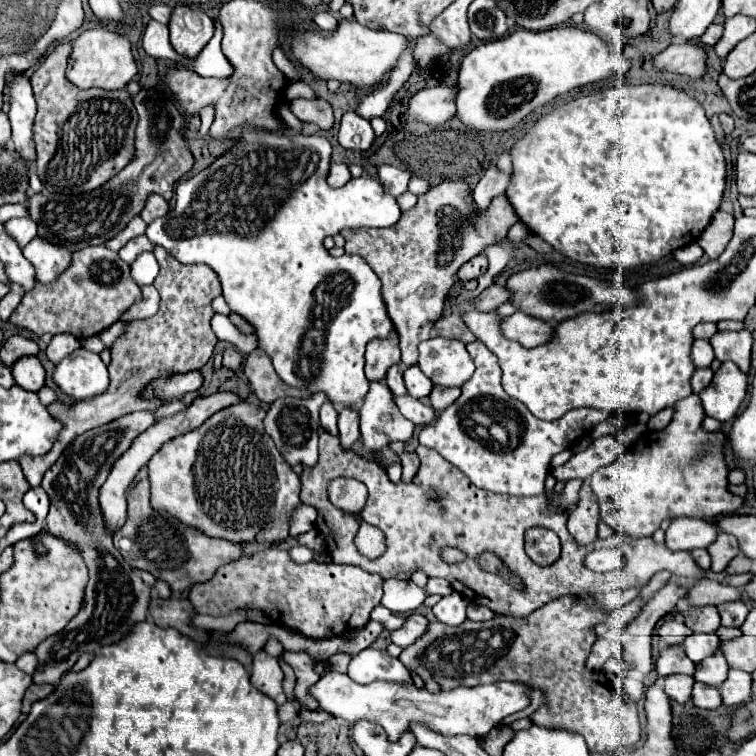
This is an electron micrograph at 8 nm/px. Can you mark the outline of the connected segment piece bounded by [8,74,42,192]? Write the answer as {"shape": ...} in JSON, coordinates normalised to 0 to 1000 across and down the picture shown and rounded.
{"shape":[[[24,98],[16,106],[13,114],[13,164],[16,164],[16,193],[21,206],[32,214],[40,241],[42,254],[53,254],[56,243],[53,235],[45,225],[45,214],[48,214],[48,190],[45,190],[45,153],[48,153],[48,132],[40,116],[40,108],[32,98]]]}

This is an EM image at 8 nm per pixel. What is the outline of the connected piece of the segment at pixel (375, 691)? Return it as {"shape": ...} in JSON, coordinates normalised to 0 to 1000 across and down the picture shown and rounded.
{"shape":[[[434,889],[431,894],[426,894],[415,907],[410,907],[410,921],[421,929],[421,939],[434,942],[442,950],[452,950],[463,958],[468,958],[476,950],[484,952],[495,952],[500,958],[505,958],[511,963],[511,971],[516,979],[524,979],[526,971],[532,971],[534,966],[540,966],[542,955],[563,955],[569,963],[574,963],[577,968],[587,968],[587,974],[603,974],[603,971],[619,971],[627,976],[638,976],[643,974],[653,960],[659,960],[669,947],[696,937],[701,931],[701,907],[690,905],[690,902],[653,902],[653,905],[638,905],[638,907],[627,907],[627,910],[601,910],[595,915],[582,915],[582,918],[569,918],[563,910],[556,913],[550,907],[532,907],[532,905],[521,905],[521,902],[492,902],[492,905],[468,905],[458,892],[447,892],[447,889]]]}

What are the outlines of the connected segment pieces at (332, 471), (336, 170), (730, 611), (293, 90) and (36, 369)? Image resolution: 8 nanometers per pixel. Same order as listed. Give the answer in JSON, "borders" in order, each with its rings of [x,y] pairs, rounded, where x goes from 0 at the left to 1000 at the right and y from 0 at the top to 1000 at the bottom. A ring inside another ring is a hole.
{"borders":[[[[423,566],[423,606],[415,619],[402,619],[397,627],[399,667],[418,672],[418,701],[429,706],[431,730],[437,733],[442,746],[466,746],[476,749],[484,757],[500,757],[505,765],[526,765],[542,767],[548,754],[561,754],[566,762],[590,765],[598,778],[614,788],[619,796],[646,802],[656,812],[672,812],[680,817],[696,817],[714,802],[757,786],[757,788],[775,788],[791,783],[812,783],[828,778],[847,778],[860,770],[860,765],[873,757],[884,754],[897,762],[910,765],[947,765],[942,754],[929,754],[913,730],[886,730],[878,720],[868,720],[862,712],[831,712],[812,704],[810,714],[788,714],[780,722],[767,722],[754,712],[749,704],[749,683],[743,675],[725,677],[722,656],[664,656],[638,646],[630,646],[622,632],[614,630],[606,619],[590,611],[579,598],[566,595],[563,590],[553,590],[550,601],[556,606],[556,622],[545,640],[521,640],[513,635],[511,624],[489,608],[471,603],[466,598],[452,598],[447,593],[447,579],[429,571]],[[442,632],[471,632],[487,646],[487,661],[479,675],[479,688],[503,698],[511,709],[511,730],[503,738],[484,738],[474,730],[468,720],[468,709],[476,698],[474,685],[450,677],[434,661],[434,640]],[[426,680],[426,690],[423,690]],[[714,696],[730,698],[741,717],[743,733],[728,749],[714,749],[698,738],[693,730],[693,704],[696,698]],[[585,725],[606,725],[616,733],[616,738],[606,746],[590,746],[582,735]],[[788,725],[817,725],[825,733],[828,746],[812,757],[783,757],[772,749],[775,733]],[[640,730],[656,733],[664,746],[690,770],[690,780],[680,778],[664,762],[643,757],[632,738]]],[[[437,217],[437,230],[434,230],[434,243],[439,249],[450,249],[463,238],[463,228],[458,217]]],[[[971,794],[971,796],[960,796],[950,802],[950,810],[955,815],[955,825],[958,828],[971,828],[979,831],[989,815],[989,802],[981,794]]],[[[389,108],[380,116],[380,130],[381,132],[388,132],[394,128],[402,128],[406,131],[419,130],[419,126],[403,108]]],[[[32,471],[16,481],[16,497],[24,511],[50,519],[58,508],[58,487],[48,471]]]]}

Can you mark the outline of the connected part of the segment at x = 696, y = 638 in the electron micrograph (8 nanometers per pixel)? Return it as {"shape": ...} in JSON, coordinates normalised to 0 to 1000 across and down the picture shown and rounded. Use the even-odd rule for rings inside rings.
{"shape":[[[913,839],[905,847],[905,860],[907,868],[915,876],[926,876],[934,868],[942,868],[952,854],[952,844],[947,839]]]}

